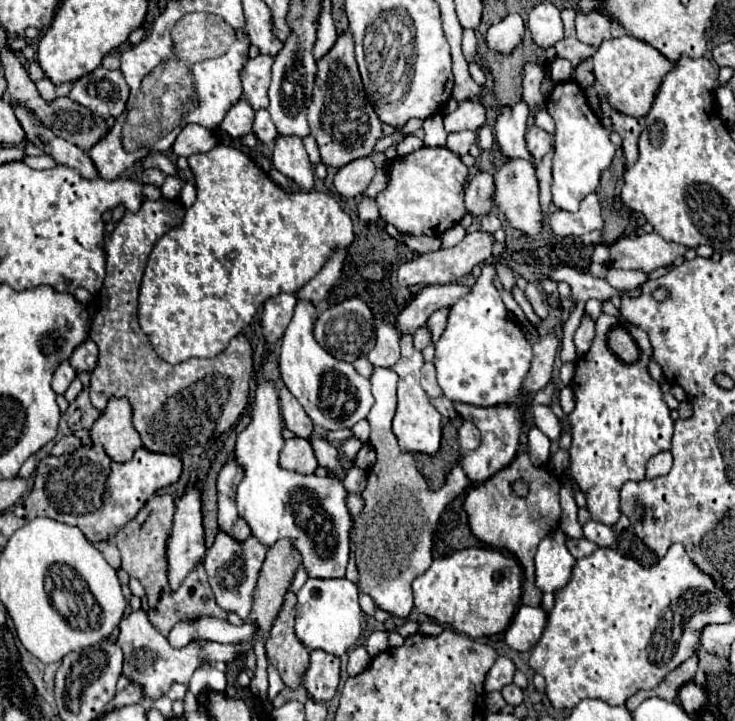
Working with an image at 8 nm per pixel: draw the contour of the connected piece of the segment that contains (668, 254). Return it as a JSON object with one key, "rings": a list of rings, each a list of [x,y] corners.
{"rings":[[[646,233],[636,239],[622,237],[610,245],[610,267],[618,269],[638,269],[650,273],[658,267],[670,265],[676,257],[684,255],[688,247],[676,245],[674,241],[664,241],[658,233]]]}

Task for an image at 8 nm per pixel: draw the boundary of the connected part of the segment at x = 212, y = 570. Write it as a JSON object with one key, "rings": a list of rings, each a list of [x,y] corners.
{"rings":[[[220,531],[216,535],[214,545],[207,550],[206,559],[204,559],[204,567],[210,577],[210,587],[216,595],[218,605],[226,611],[236,613],[244,621],[248,619],[250,609],[252,609],[252,591],[256,587],[256,579],[264,563],[264,557],[266,557],[266,547],[260,545],[256,537],[250,535],[244,543],[240,543],[234,537],[228,537],[228,533]]]}

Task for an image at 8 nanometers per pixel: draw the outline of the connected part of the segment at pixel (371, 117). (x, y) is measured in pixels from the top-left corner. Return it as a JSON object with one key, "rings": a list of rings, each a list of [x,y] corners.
{"rings":[[[350,33],[338,37],[330,53],[318,61],[312,105],[308,109],[308,125],[318,143],[322,163],[336,169],[344,167],[348,161],[370,157],[376,141],[382,137],[382,121],[366,99],[354,61],[354,41]]]}

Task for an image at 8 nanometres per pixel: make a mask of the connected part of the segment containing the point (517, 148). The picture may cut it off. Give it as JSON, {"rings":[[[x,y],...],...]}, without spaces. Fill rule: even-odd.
{"rings":[[[520,101],[510,107],[498,107],[496,117],[496,141],[500,145],[500,151],[508,159],[528,159],[532,161],[532,155],[526,149],[526,119],[528,119],[528,103]]]}

